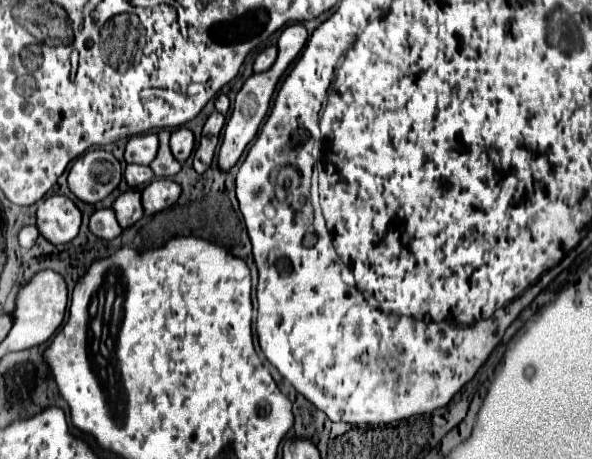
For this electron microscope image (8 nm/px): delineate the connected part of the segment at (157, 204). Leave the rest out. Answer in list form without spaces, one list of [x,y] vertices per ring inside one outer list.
[[[156,179],[142,189],[142,205],[146,215],[154,215],[174,205],[182,193],[182,187],[172,179]]]

